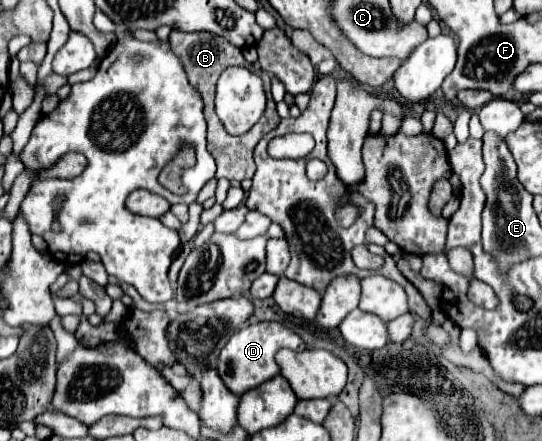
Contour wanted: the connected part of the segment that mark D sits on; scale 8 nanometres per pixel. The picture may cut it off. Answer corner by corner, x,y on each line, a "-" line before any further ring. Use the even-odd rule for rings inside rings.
275,321
249,325
245,329
239,329
229,339
229,343
221,349
219,363
217,363
217,373
219,373
221,381
225,383
225,387
233,395
241,397
245,391
255,389
263,381
269,381
275,375
279,375
279,365
275,363
275,353
283,347
293,349
293,351
303,351
305,343
297,333
293,333
291,329
287,329
287,327
283,327
281,323
275,323

